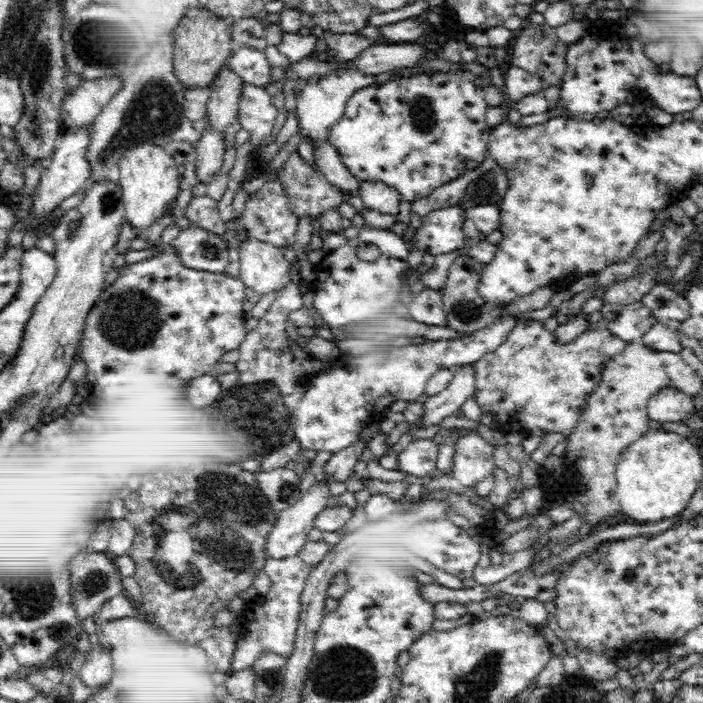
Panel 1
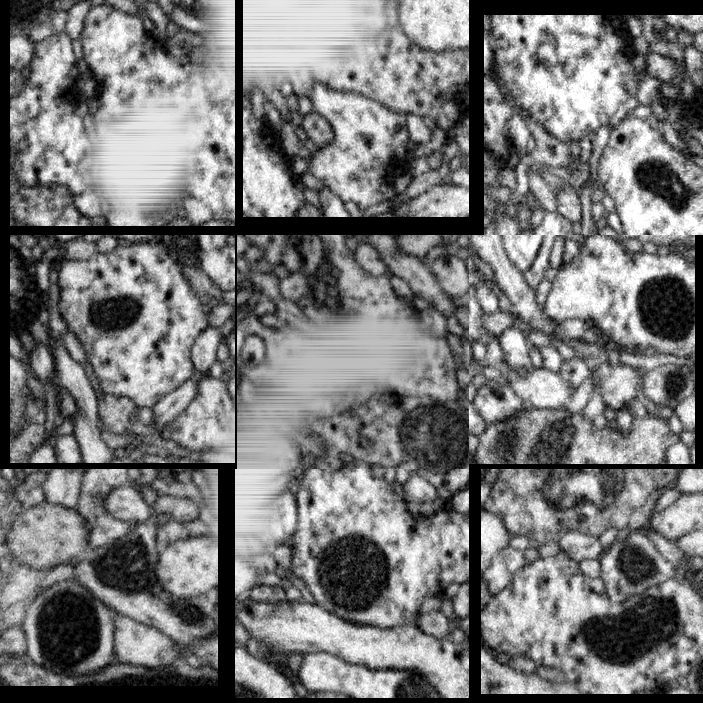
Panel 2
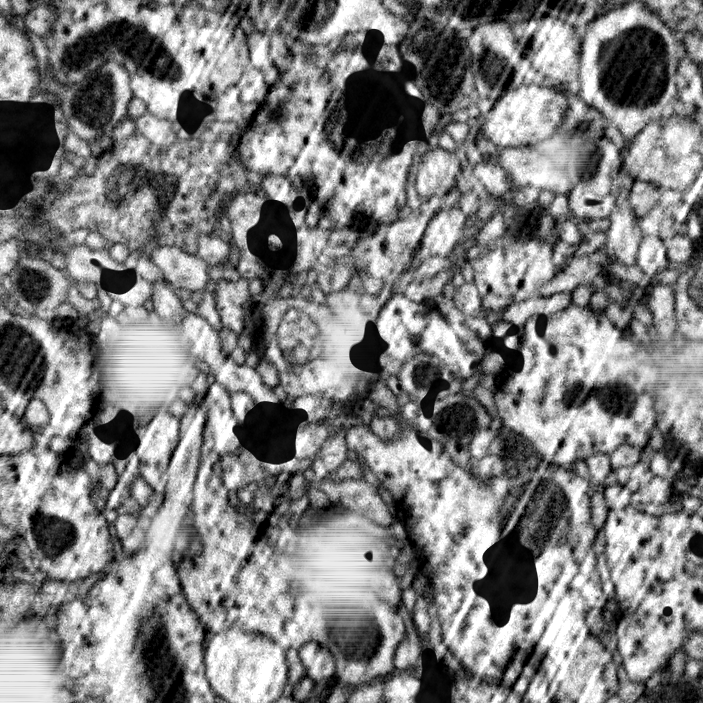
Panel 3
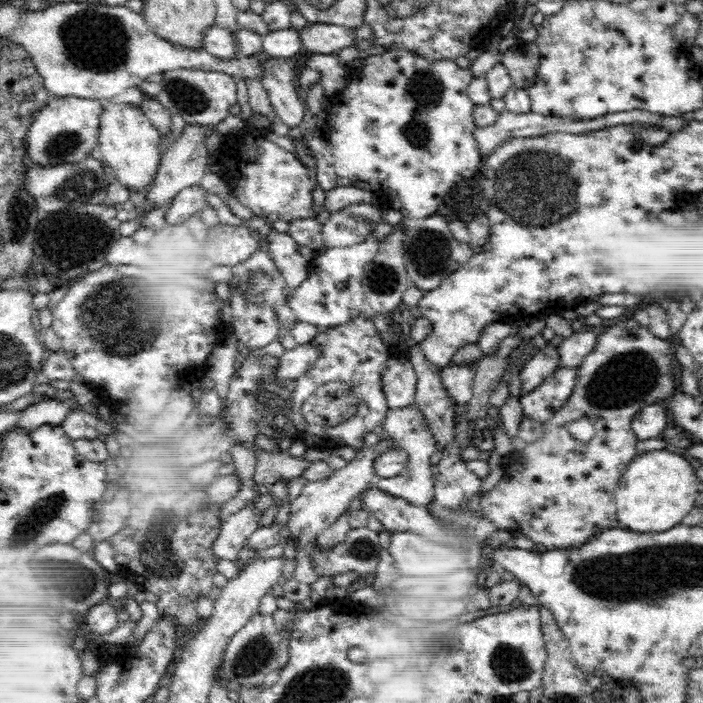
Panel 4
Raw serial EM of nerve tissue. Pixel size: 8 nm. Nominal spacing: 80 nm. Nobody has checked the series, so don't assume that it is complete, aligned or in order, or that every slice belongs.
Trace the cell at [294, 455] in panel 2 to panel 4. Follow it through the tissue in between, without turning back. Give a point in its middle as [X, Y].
[226, 245]

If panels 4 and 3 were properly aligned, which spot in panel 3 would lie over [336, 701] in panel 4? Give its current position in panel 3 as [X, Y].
[2, 370]

